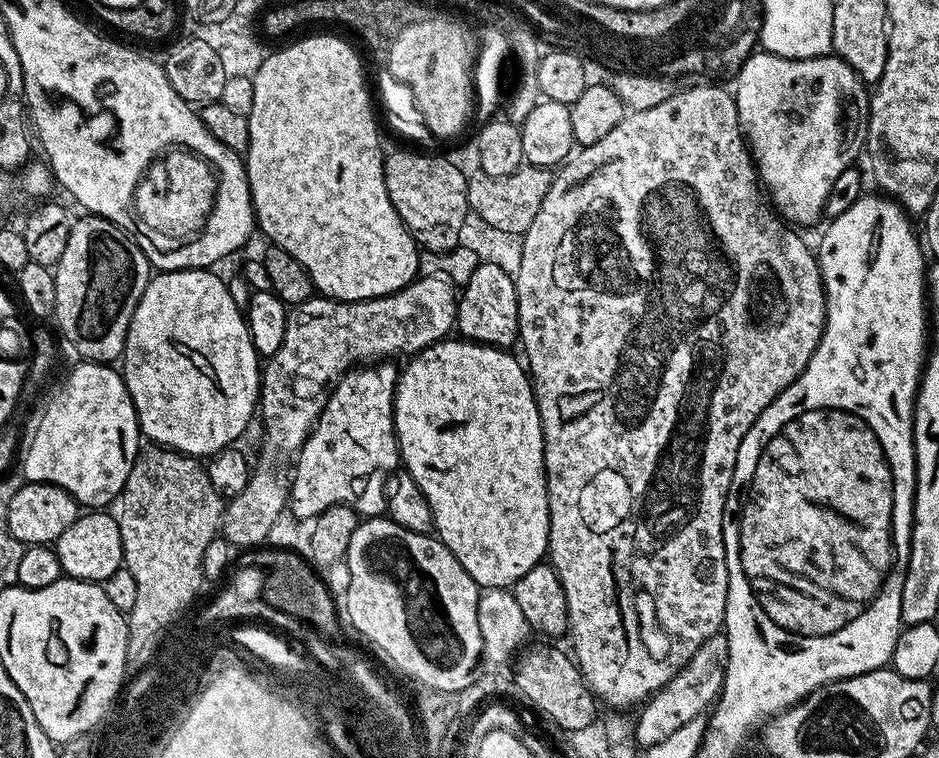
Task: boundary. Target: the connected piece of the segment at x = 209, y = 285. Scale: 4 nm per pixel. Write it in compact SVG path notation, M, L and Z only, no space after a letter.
M187 268L177 272L160 272L149 279L146 290L138 302L138 306L132 315L132 321L126 334L124 343L124 355L122 357L122 375L124 385L128 387L128 393L132 399L132 405L136 411L136 421L140 423L140 431L145 437L148 436L153 445L170 448L174 452L183 452L186 456L197 458L211 458L224 448L233 447L236 439L248 428L248 423L258 412L260 398L260 381L262 379L262 360L256 354L256 347L250 338L248 321L245 313L240 311L232 298L227 283L215 276L215 271L202 268Z

